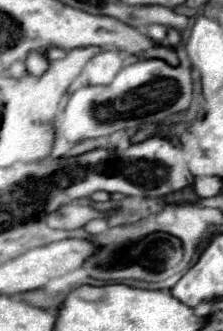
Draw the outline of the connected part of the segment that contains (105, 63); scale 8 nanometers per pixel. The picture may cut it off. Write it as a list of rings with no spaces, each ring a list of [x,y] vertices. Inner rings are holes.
[[[103,50],[87,62],[83,74],[89,84],[109,84],[117,76],[121,66],[123,62],[117,50]]]

